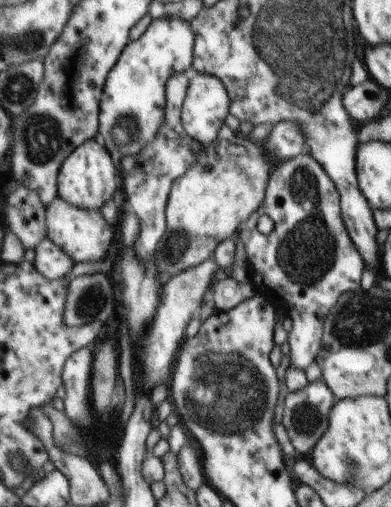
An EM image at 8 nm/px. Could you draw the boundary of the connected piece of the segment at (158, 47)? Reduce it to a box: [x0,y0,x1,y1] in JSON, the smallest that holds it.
[95,16,194,171]

